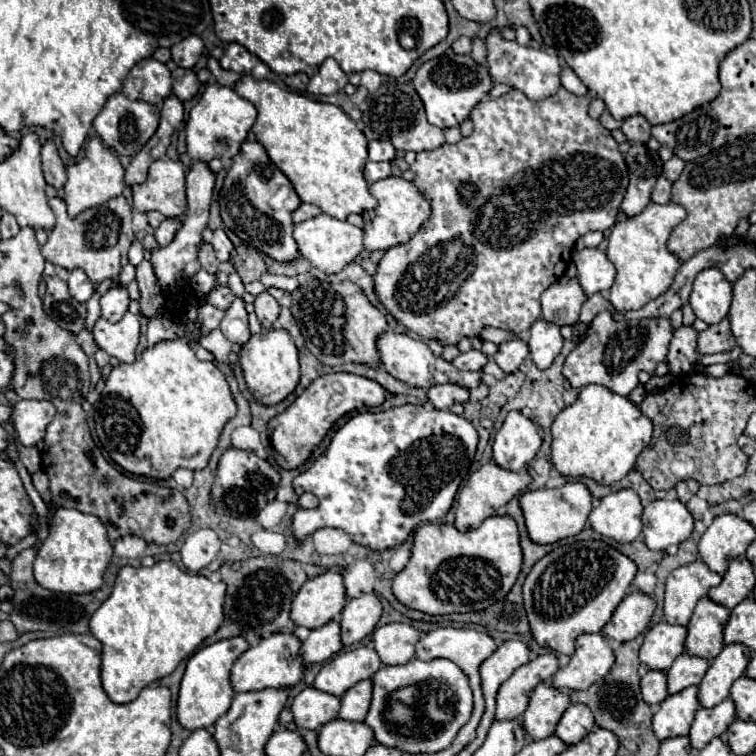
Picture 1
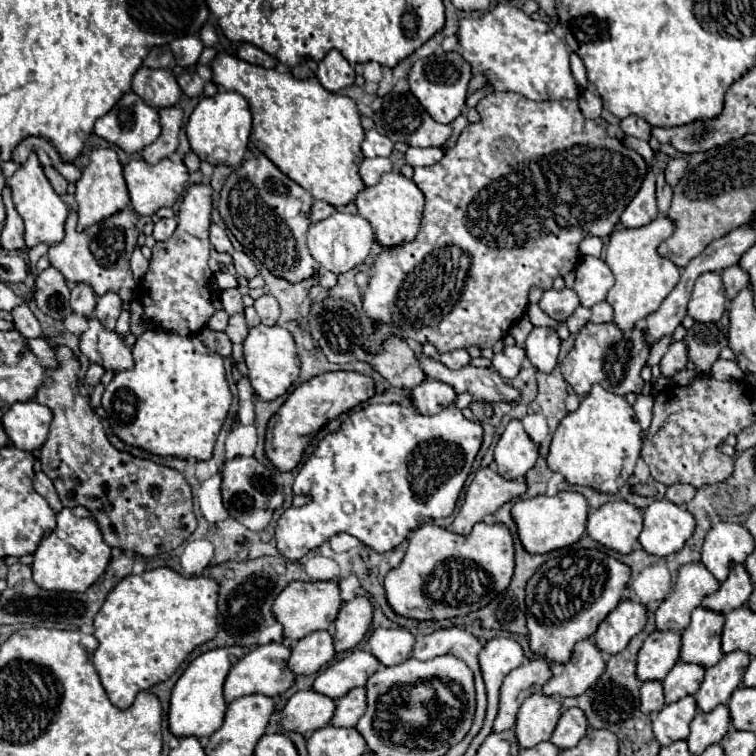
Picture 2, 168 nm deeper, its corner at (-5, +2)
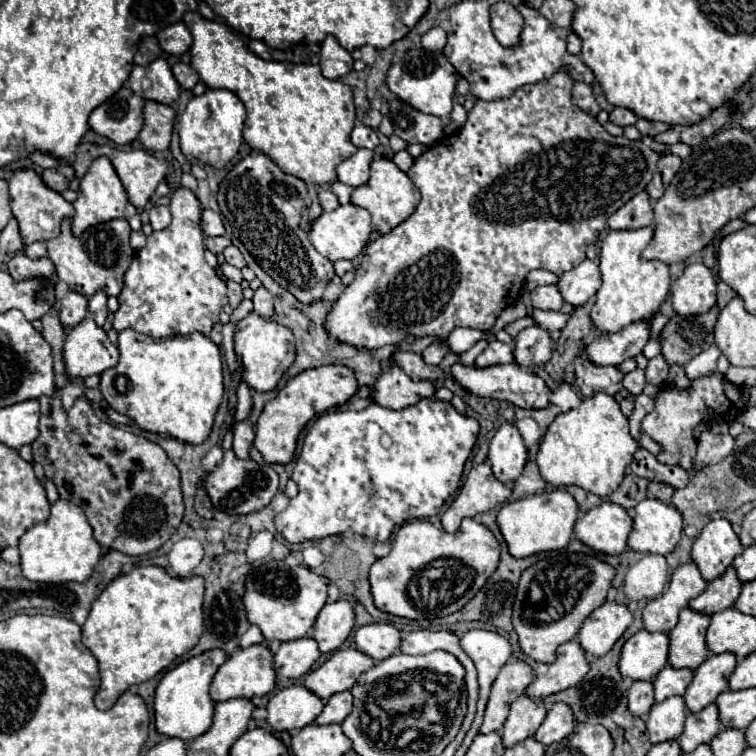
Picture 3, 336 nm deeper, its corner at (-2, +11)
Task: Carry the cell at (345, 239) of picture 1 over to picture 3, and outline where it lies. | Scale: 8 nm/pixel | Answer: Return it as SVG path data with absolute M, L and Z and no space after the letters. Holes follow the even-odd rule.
M345 204L345 206L339 206L335 212L323 212L315 220L315 224L311 224L309 240L311 240L313 248L319 254L323 254L327 260L331 260L331 262L341 260L341 258L353 260L367 246L371 230L373 230L371 228L371 214L365 208L359 208L359 206L353 206L353 204Z

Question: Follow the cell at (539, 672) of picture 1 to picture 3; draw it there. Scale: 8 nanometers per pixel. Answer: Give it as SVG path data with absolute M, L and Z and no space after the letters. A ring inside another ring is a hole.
M511 660L501 668L497 680L493 682L491 696L487 702L485 722L481 726L483 734L503 728L503 724L509 716L511 702L527 690L527 686L531 684L533 678L535 678L535 670L523 660Z

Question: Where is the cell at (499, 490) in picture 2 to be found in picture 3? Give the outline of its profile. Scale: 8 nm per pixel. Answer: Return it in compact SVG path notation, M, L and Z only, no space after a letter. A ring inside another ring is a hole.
M489 462L477 464L469 472L459 496L441 516L443 530L457 532L463 518L487 512L495 504L505 502L509 496L511 496L511 488L493 476L491 464Z

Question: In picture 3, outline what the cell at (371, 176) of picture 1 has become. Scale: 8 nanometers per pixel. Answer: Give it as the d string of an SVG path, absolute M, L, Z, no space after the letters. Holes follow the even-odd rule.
M357 150L351 158L343 160L339 166L337 166L337 176L339 176L339 182L347 184L347 186L363 186L367 184L369 180L369 166L371 166L371 160L375 160L375 150Z

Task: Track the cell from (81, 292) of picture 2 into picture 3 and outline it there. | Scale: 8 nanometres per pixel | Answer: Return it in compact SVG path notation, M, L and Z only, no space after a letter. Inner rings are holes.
M69 292L63 300L61 300L61 310L59 310L59 318L67 328L77 326L83 318L87 316L87 298L79 292Z

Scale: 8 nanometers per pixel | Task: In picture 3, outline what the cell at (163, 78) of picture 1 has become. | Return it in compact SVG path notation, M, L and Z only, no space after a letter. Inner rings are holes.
M163 58L145 66L143 76L151 80L151 88L141 92L145 100L155 100L155 102L161 102L161 104L173 104L179 98L181 88L177 84L169 64Z

